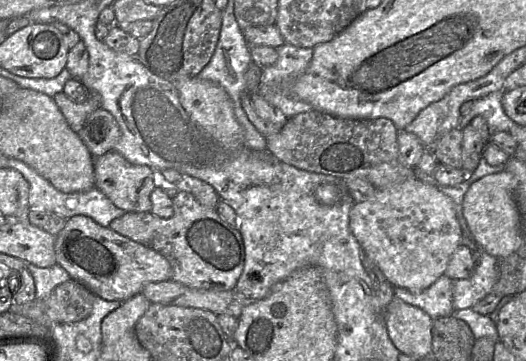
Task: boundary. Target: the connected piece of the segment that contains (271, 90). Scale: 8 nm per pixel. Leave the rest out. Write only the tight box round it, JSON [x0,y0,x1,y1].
[259,44,314,119]

